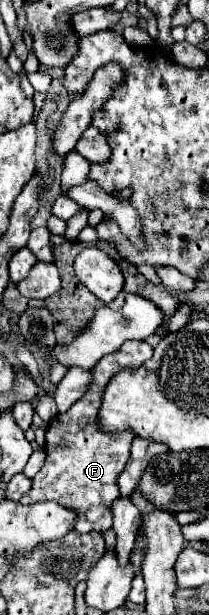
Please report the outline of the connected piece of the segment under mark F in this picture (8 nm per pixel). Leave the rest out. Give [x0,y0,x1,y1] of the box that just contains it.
[19,342,153,534]

